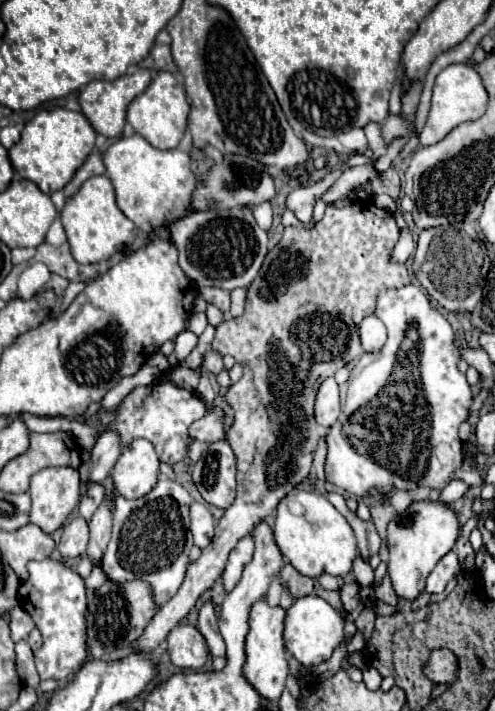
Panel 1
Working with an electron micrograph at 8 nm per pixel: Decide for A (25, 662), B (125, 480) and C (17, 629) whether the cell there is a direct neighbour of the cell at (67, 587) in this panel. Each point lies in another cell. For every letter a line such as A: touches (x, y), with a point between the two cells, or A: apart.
A: touches (35, 666)
B: apart
C: touches (32, 618)

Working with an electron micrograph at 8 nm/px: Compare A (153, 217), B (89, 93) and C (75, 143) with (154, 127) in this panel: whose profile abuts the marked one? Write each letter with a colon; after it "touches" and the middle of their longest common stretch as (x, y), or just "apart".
A: touches (146, 140)
B: touches (131, 101)
C: apart

